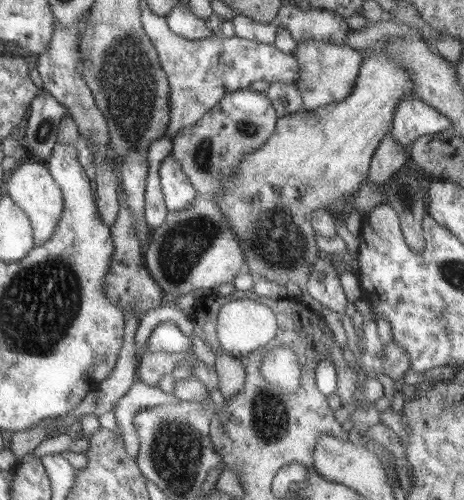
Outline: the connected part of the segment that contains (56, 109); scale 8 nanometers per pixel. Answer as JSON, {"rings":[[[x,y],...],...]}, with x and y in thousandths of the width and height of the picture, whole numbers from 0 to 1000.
{"rings":[[[84,182],[82,190],[65,208],[65,238],[58,240],[58,260],[52,288],[63,296],[69,310],[84,316],[106,318],[114,308],[116,292],[125,280],[125,252],[134,244],[134,236],[149,230],[140,210],[125,202],[112,188],[101,182]]]}

